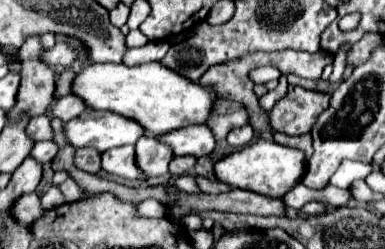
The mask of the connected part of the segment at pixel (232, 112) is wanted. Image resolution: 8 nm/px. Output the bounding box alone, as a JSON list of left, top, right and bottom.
[206,100,248,140]

